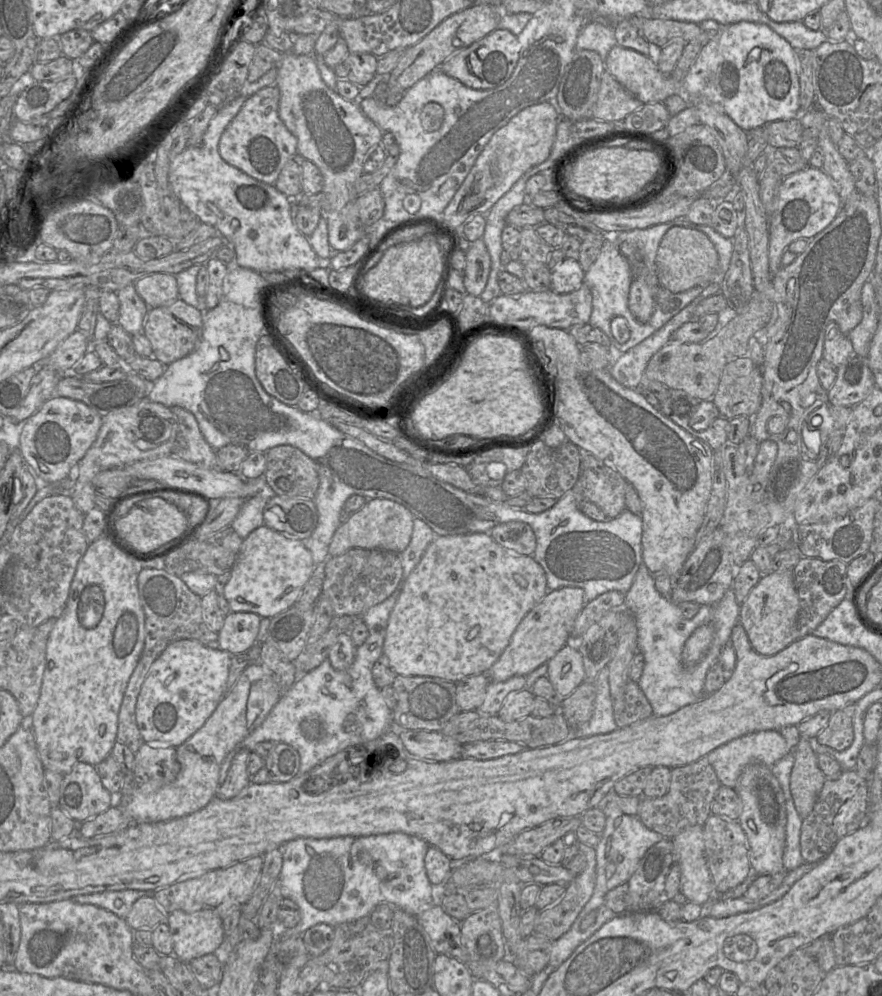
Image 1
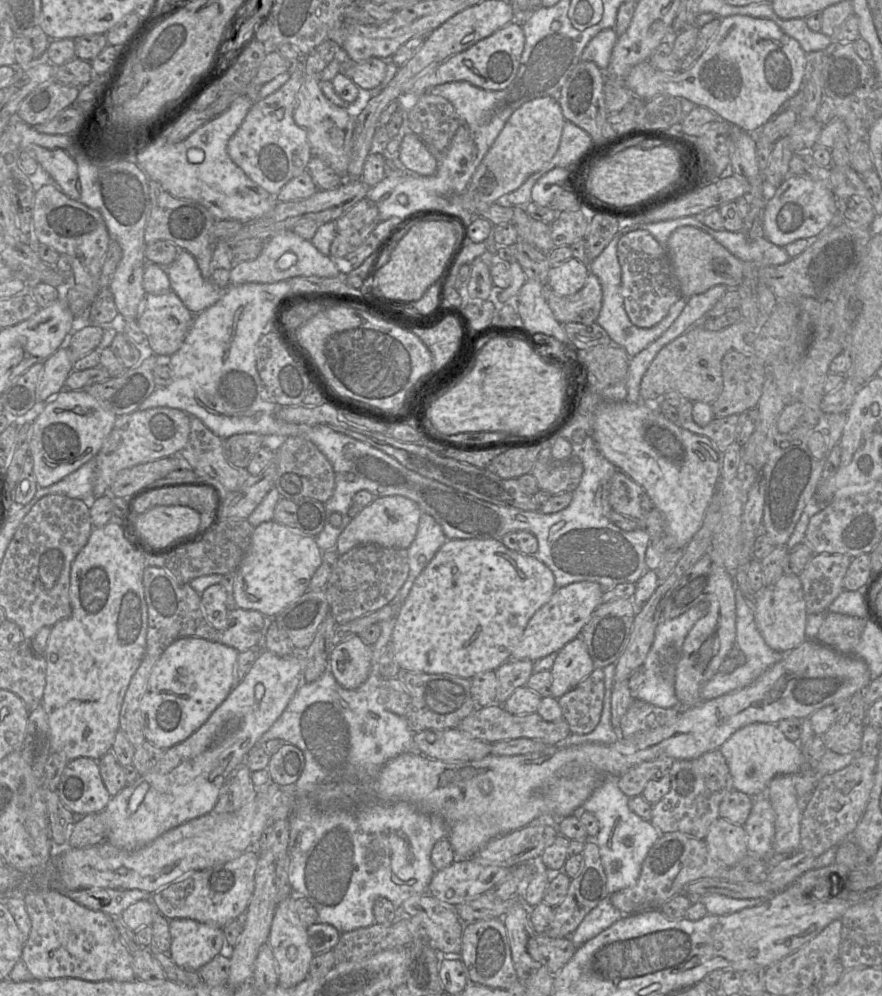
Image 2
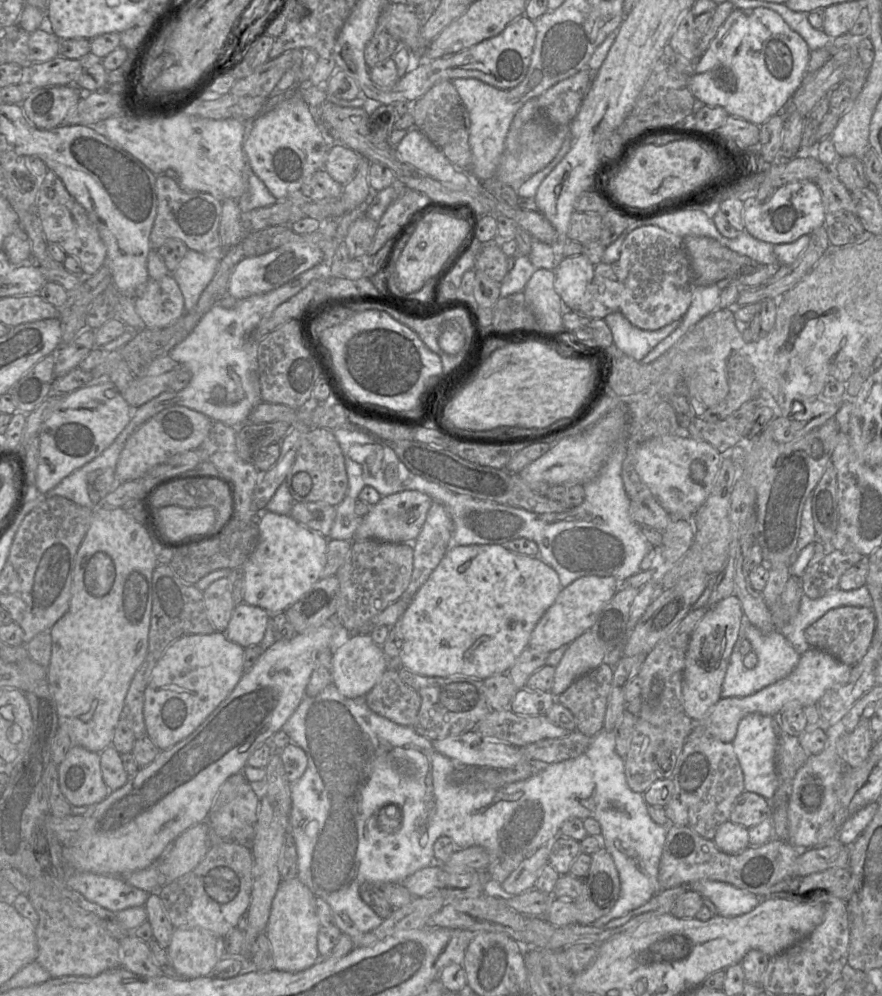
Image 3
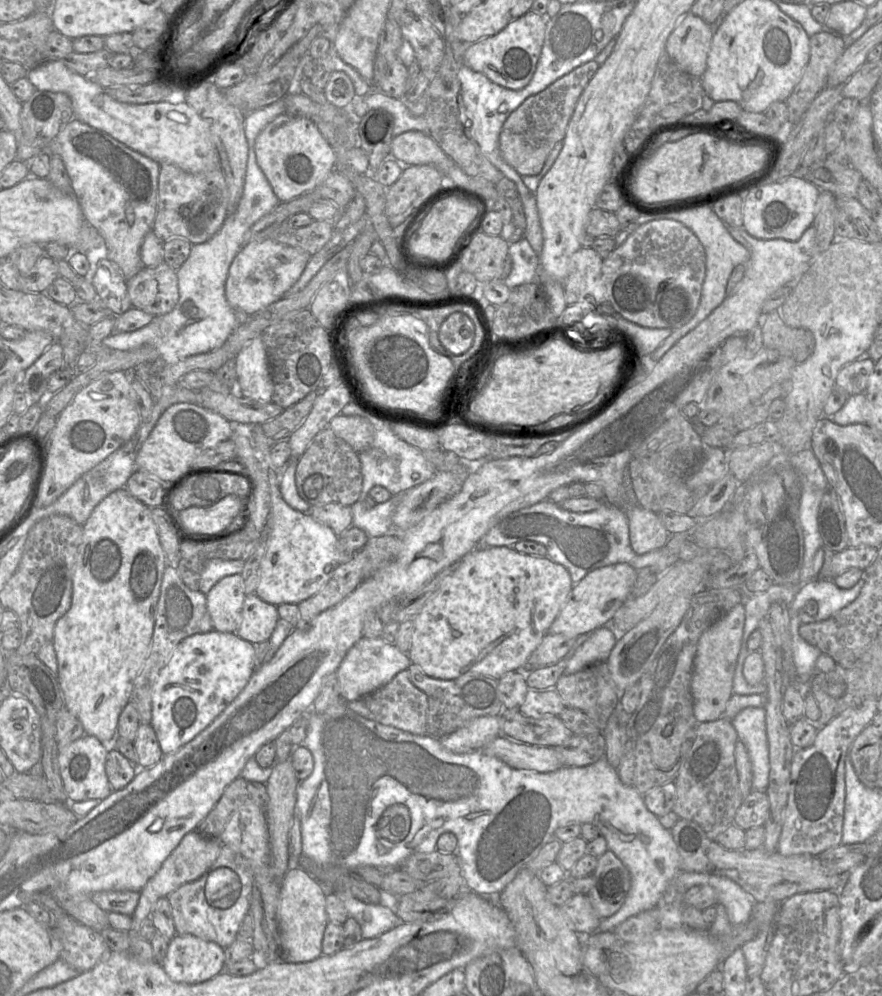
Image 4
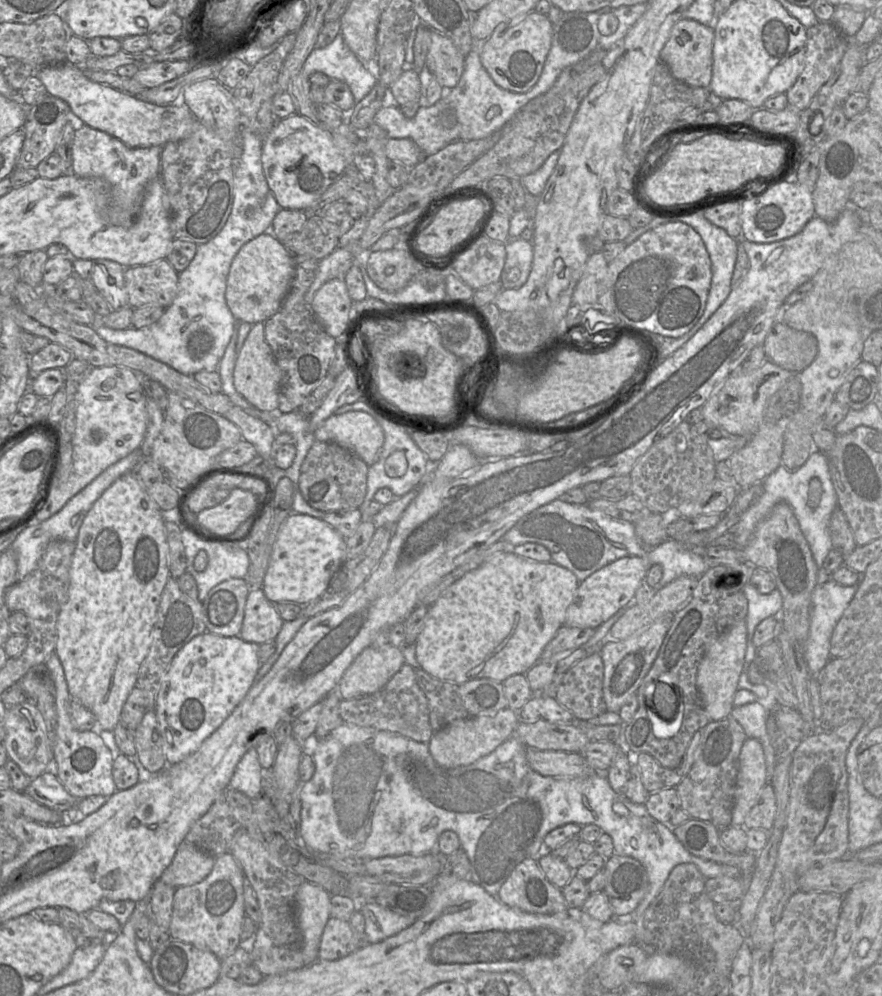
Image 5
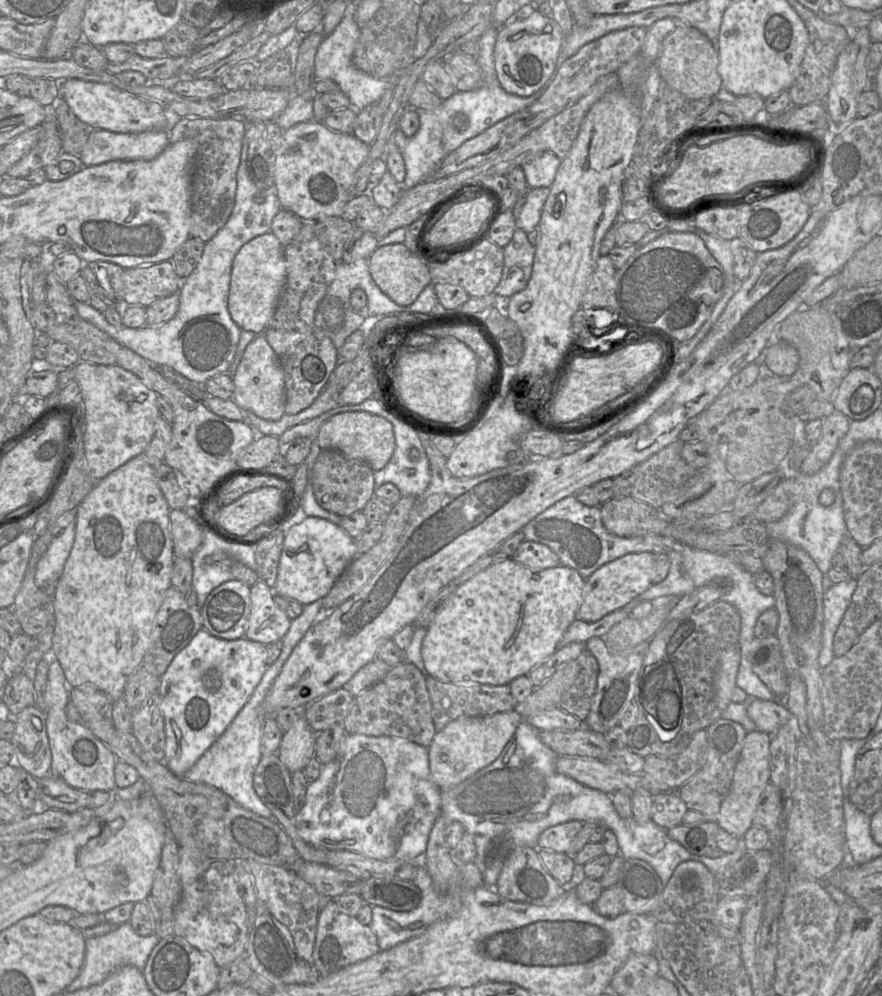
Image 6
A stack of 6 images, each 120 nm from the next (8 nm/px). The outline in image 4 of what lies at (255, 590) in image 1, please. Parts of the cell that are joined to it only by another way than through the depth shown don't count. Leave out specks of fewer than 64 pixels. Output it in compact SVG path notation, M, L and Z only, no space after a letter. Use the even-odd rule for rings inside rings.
M253 425L252 426L252 429L250 430L250 445L255 449L255 457L256 457L256 459L259 460L259 462L261 462L266 477L268 476L268 487L269 487L269 494L270 494L270 501L271 501L270 519L269 519L268 527L267 527L266 551L261 560L259 583L256 588L255 594L263 601L270 603L274 606L279 606L281 604L296 604L296 605L298 605L300 602L312 597L318 591L320 591L323 588L323 586L329 581L334 570L338 567L338 565L339 565L338 550L337 550L338 536L328 526L318 522L317 520L312 518L308 513L302 513L302 512L294 510L283 500L281 492L280 492L280 484L281 484L281 481L284 476L284 468L285 467L275 466L272 463L271 456L270 456L271 448L273 447L273 445L275 443L277 443L277 442L272 442L270 439L268 439L265 436L261 425Z

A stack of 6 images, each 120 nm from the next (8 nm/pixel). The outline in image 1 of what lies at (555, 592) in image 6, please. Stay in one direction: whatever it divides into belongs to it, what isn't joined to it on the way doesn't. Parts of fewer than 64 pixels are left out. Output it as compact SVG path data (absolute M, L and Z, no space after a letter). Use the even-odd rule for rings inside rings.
M469 533L436 536L427 547L418 565L406 579L403 589L392 609L383 645L383 656L397 675L435 677L456 683L476 674L487 674L510 643L517 626L547 594L547 578L543 567L532 555L521 555L508 551L498 544L489 533Z

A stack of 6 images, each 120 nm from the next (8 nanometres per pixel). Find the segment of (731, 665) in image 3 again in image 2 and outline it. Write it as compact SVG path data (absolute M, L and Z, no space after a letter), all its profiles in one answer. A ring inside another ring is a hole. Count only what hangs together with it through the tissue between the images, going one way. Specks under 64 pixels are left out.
M735 590L735 604L736 604L736 646L744 654L746 662L742 666L738 666L731 673L718 672L708 682L706 682L700 692L701 701L711 700L722 695L743 689L751 685L757 680L765 671L767 671L774 664L779 662L783 655L786 653L780 653L771 649L764 641L760 634L753 612L752 603L744 596L739 590Z

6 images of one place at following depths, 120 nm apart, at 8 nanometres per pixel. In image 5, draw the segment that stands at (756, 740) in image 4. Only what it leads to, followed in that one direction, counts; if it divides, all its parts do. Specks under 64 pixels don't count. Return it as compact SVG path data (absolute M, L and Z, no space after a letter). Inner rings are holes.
M756 701L742 706L735 706L730 714L744 729L747 738L757 739L763 748L767 775L771 781L776 764L776 752L767 731L768 706L765 701Z

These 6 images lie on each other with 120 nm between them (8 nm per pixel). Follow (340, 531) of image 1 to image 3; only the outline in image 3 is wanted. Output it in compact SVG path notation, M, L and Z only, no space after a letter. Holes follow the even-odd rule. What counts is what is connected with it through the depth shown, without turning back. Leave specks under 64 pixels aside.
M406 490L382 497L370 511L362 517L355 532L354 540L378 540L390 543L413 543L420 534L432 499L419 491Z

